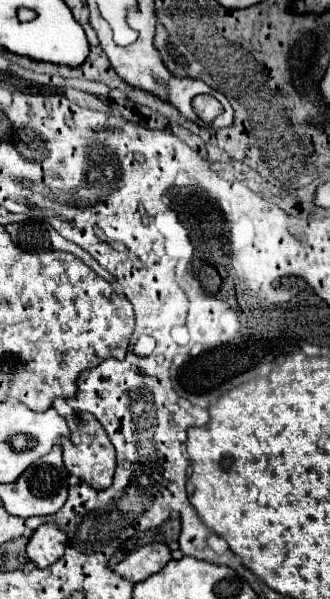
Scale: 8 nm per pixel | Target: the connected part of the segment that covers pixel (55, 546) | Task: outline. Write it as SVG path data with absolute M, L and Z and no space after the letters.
M40 524L26 546L26 554L38 568L46 568L60 560L64 554L64 544L66 534L60 528L54 524Z

